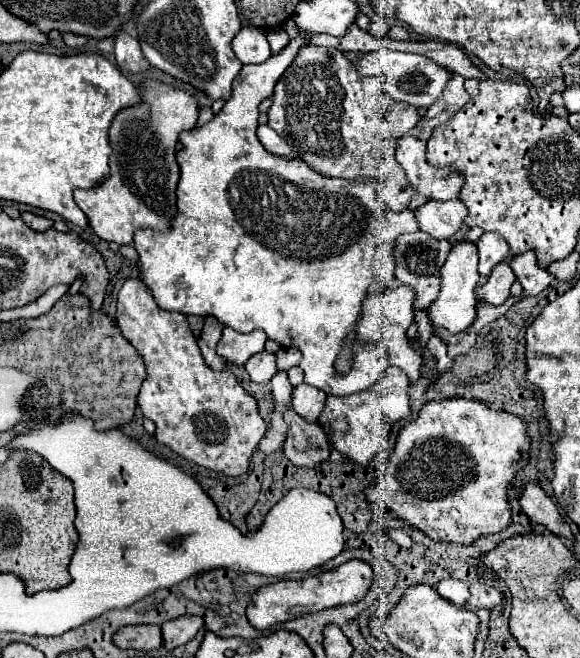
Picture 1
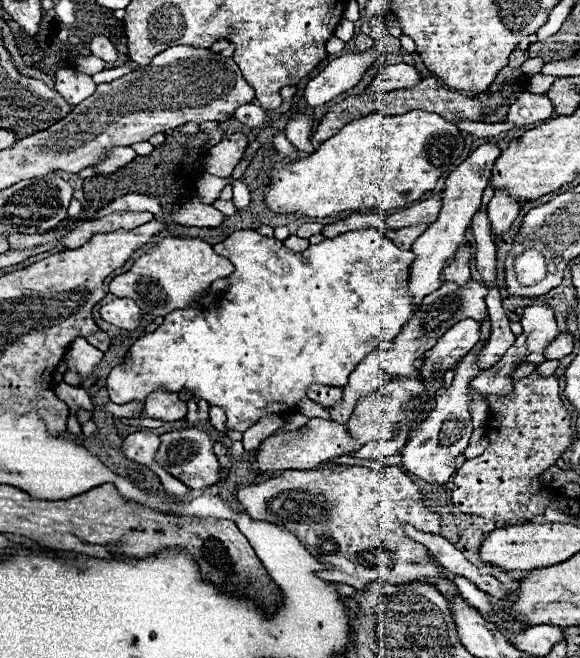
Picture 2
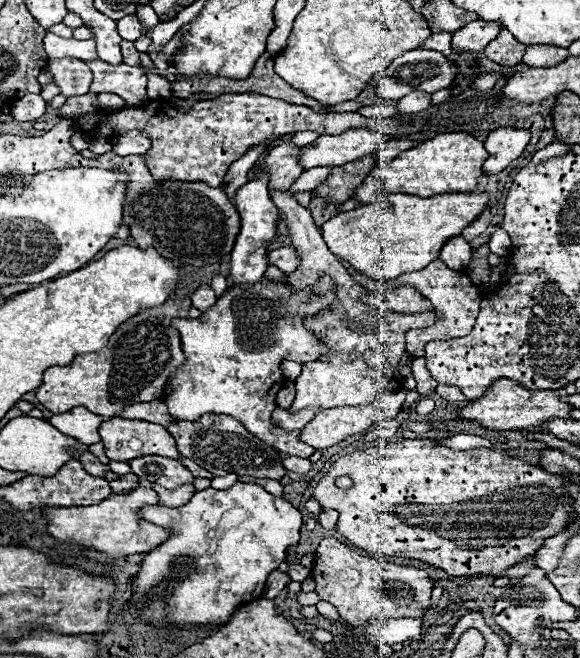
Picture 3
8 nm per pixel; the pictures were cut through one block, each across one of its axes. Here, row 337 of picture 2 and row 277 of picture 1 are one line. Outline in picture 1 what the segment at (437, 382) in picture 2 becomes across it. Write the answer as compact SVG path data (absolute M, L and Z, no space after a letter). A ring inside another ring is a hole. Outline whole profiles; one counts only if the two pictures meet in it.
M456 242L442 266L442 294L434 300L434 306L428 310L432 326L442 326L452 334L466 330L474 322L476 314L476 284L478 274L478 248L472 242Z

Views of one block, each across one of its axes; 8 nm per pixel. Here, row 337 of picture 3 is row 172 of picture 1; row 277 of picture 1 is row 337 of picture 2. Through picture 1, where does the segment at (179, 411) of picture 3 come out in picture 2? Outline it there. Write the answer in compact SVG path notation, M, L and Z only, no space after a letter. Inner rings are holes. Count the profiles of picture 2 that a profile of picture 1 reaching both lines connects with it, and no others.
M364 228L364 230L350 230L344 232L336 238L326 238L320 244L310 244L306 250L302 252L294 252L290 248L286 248L280 240L276 238L266 238L256 234L254 230L240 230L240 232L232 232L226 240L214 244L214 252L218 256L228 258L234 264L234 274L230 276L232 284L222 296L220 296L220 308L218 310L200 310L200 308L186 308L186 310L176 310L174 314L168 314L162 322L162 326L158 326L152 334L144 334L142 338L138 338L132 346L130 352L126 356L126 360L122 364L118 364L106 378L106 388L108 388L108 396L112 402L116 404L128 404L128 402L144 402L148 398L148 394L160 390L166 392L180 392L180 390L190 390L194 398L206 400L210 406L220 406L226 412L226 428L228 430L238 430L244 432L250 426L254 426L260 418L264 416L272 416L272 414L282 414L282 412L292 412L302 400L306 400L306 392L312 384L318 386L346 386L348 384L348 376L356 370L356 366L368 356L372 354L384 340L394 340L402 326L410 320L410 314L414 314L414 298L410 296L410 288L408 288L408 278L410 278L410 264L414 262L414 254L408 250L400 250L394 242L390 242L390 238L384 236L384 232L380 232L378 228Z

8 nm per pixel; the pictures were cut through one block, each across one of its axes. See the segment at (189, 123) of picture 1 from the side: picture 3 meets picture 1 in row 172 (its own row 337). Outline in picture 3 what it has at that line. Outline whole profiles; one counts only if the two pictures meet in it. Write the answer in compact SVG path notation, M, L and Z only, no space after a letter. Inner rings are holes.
M170 296L156 308L140 310L126 320L110 336L110 342L100 352L78 354L68 366L52 366L44 372L44 382L38 388L38 402L52 414L64 414L76 406L84 406L98 416L116 416L124 406L138 402L154 402L162 396L168 374L184 364L178 330L170 326L174 316L188 316L190 298Z

